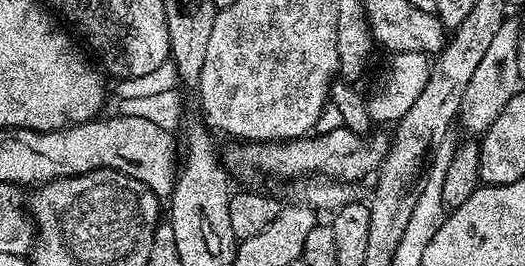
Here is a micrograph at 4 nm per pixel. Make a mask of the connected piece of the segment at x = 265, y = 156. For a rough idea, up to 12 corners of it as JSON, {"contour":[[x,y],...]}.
{"contour":[[381,130],[233,142],[226,169],[361,182],[389,153]]}

